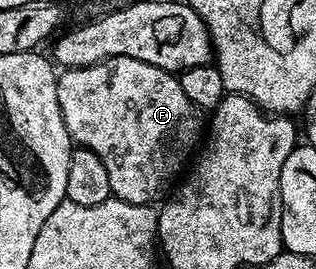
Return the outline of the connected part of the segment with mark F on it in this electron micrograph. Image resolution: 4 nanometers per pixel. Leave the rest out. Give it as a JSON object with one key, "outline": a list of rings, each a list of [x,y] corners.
{"outline":[[[111,57],[95,65],[62,70],[57,76],[57,96],[69,138],[77,147],[91,149],[103,161],[113,195],[135,205],[156,204],[156,199],[160,200],[178,182],[203,135],[202,112],[183,93],[178,76],[147,65],[147,61],[135,61],[135,57]]]}

